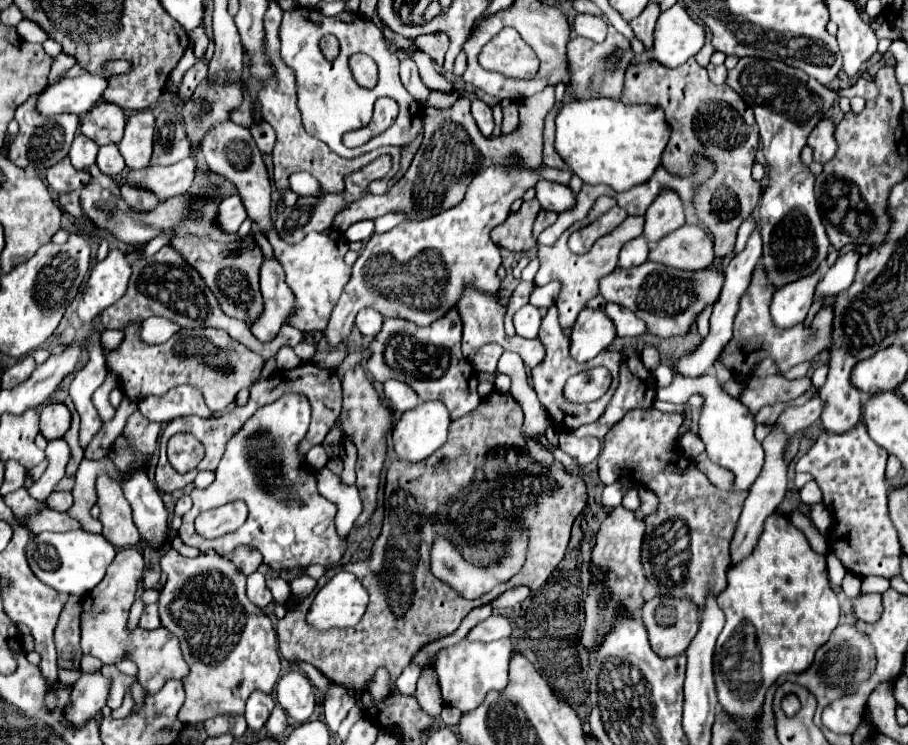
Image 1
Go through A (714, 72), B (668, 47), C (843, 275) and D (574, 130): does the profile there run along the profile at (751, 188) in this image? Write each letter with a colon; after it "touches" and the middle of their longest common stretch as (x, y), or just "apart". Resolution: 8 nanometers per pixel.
A: touches (711, 80)
B: touches (671, 67)
C: apart
D: touches (665, 120)

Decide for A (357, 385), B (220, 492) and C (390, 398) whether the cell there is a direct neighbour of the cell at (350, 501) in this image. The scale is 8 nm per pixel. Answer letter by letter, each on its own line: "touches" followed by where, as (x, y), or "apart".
A: touches (361, 502)
B: touches (331, 502)
C: apart

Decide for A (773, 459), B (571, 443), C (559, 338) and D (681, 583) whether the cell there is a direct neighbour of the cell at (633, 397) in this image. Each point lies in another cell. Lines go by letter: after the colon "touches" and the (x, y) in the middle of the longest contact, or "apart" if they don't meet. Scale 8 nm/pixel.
A: apart
B: touches (587, 436)
C: touches (612, 394)
D: touches (623, 416)

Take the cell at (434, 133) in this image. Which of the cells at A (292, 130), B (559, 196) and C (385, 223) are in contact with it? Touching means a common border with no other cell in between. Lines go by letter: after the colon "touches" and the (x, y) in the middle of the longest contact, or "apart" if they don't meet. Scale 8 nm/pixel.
A: touches (377, 194)
B: touches (553, 181)
C: touches (394, 211)

